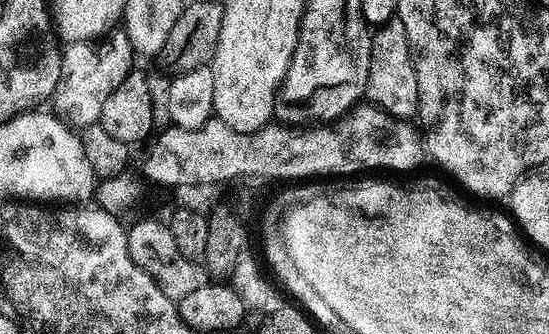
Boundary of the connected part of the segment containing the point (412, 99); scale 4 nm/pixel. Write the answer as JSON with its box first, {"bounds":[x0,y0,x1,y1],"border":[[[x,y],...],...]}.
{"bounds":[365,16,418,119],"border":[[[398,16],[389,17],[383,25],[373,30],[370,38],[370,62],[365,96],[369,104],[379,105],[386,113],[403,119],[414,119],[418,115],[418,84],[414,56],[410,53],[408,34]]]}

